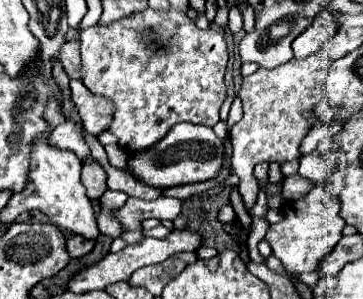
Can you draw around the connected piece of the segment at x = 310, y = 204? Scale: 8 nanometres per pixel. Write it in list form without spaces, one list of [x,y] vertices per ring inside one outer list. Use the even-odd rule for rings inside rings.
[[[317,153],[305,155],[305,163],[301,161],[299,173],[303,177],[309,177],[315,187],[313,191],[309,191],[305,197],[285,203],[283,205],[283,219],[275,225],[271,225],[265,233],[265,241],[271,245],[273,255],[283,263],[283,267],[289,273],[301,275],[307,271],[317,271],[317,263],[321,263],[321,259],[339,243],[339,239],[343,237],[341,231],[345,227],[345,221],[339,215],[339,199],[333,199],[327,191],[325,191],[325,163],[321,163],[321,157]]]

